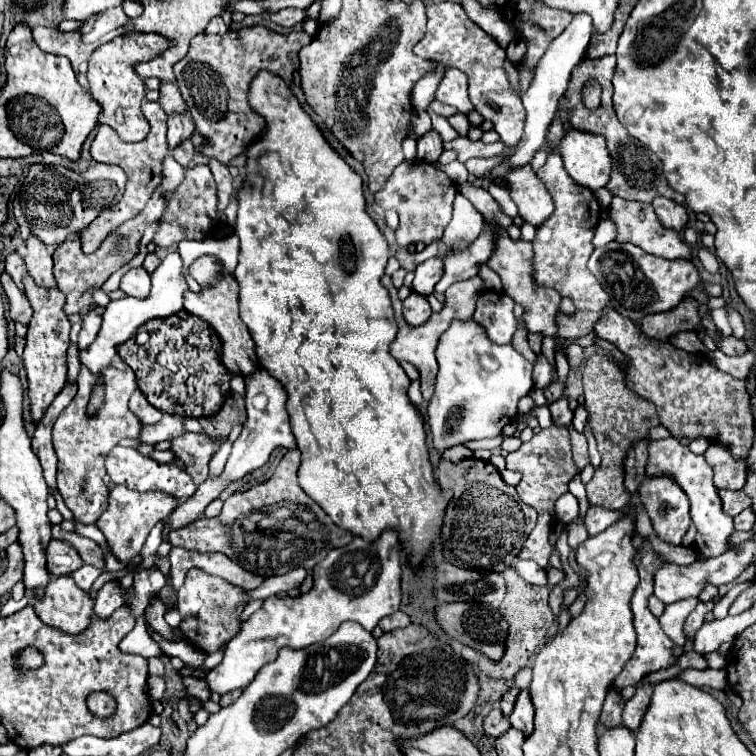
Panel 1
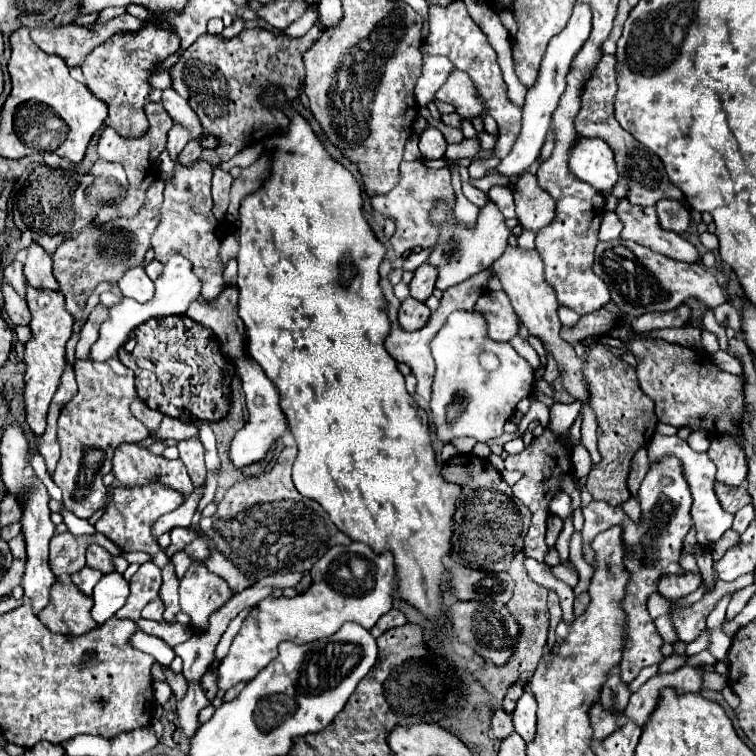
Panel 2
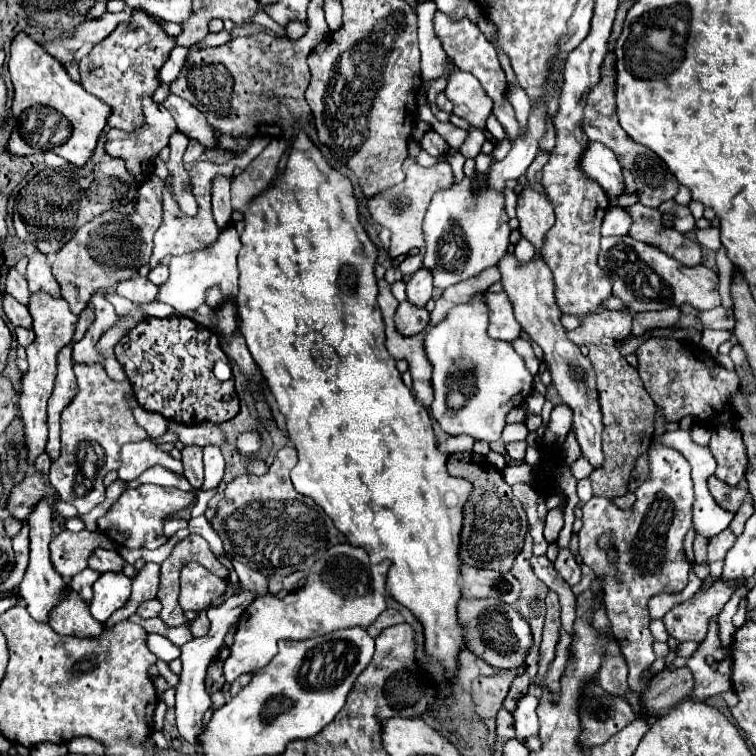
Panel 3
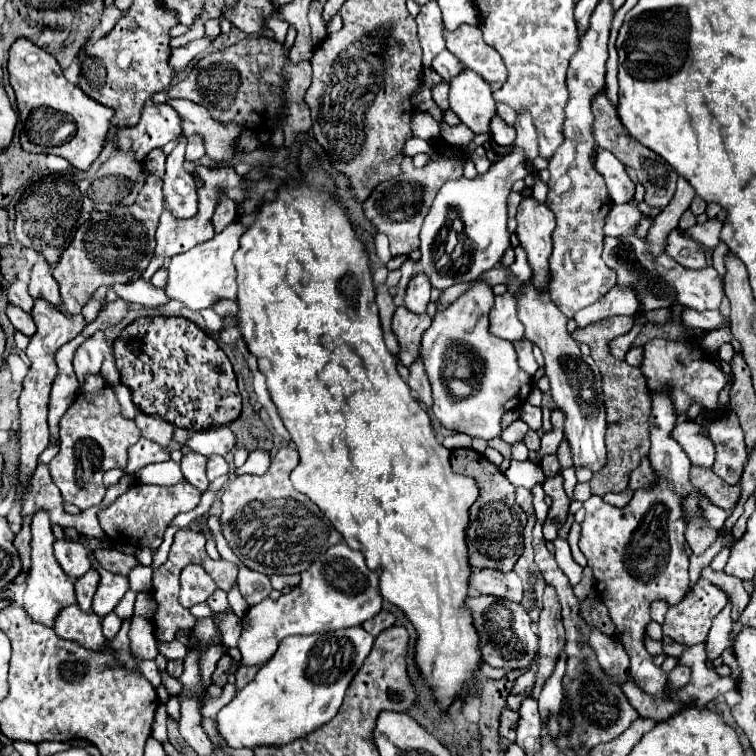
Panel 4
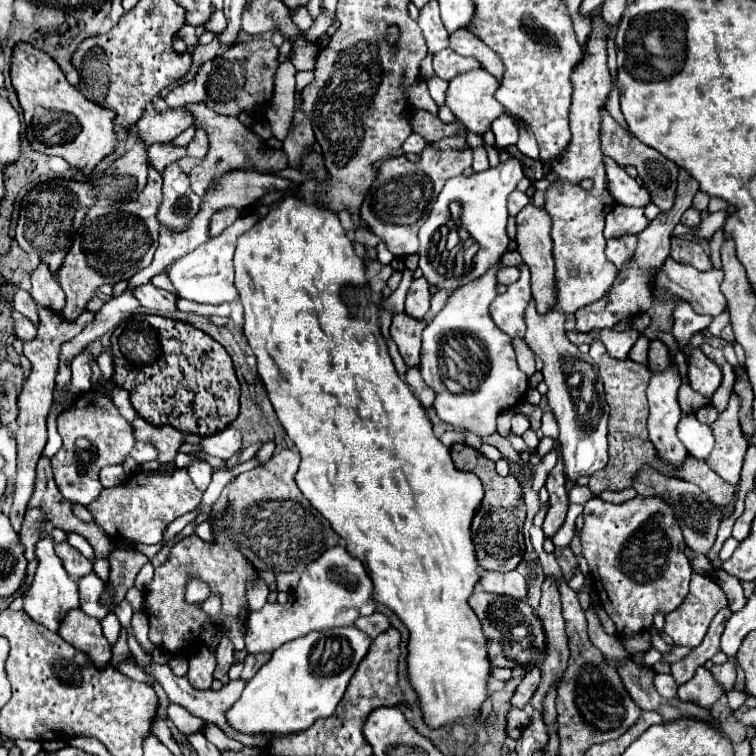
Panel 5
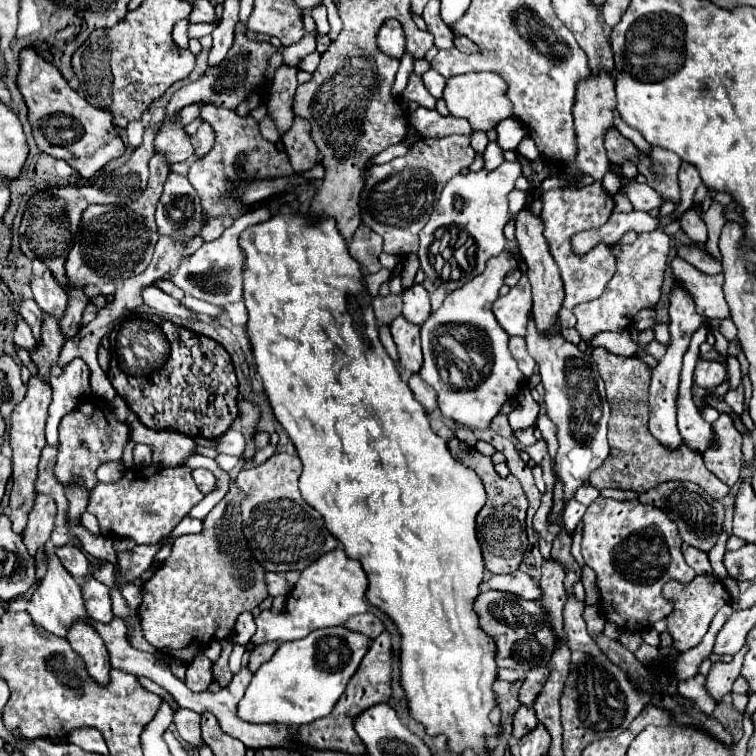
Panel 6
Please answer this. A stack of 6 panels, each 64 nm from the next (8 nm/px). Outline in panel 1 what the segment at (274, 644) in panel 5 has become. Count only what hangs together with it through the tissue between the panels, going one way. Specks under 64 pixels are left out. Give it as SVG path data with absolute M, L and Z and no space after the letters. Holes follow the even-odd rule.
M386 530L374 542L354 536L348 546L332 550L314 568L314 588L308 594L300 594L298 598L272 596L258 612L242 622L242 630L228 642L224 650L224 660L204 678L210 692L224 696L226 692L238 688L244 690L264 664L276 660L280 648L300 650L310 644L318 644L334 634L346 620L358 622L362 628L372 632L384 616L400 610L400 578L402 544L398 540L398 532Z

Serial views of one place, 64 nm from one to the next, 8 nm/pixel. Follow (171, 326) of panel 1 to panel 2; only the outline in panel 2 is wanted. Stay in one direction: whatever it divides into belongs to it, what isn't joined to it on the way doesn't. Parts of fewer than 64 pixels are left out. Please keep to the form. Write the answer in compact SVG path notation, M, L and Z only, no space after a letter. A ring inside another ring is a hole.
M180 314L152 318L146 324L140 324L132 338L136 338L138 344L132 350L122 346L118 358L134 372L140 400L166 416L186 422L216 422L226 416L230 408L232 370L222 374L222 368L228 364L220 352L220 342L210 328L204 328L186 314Z

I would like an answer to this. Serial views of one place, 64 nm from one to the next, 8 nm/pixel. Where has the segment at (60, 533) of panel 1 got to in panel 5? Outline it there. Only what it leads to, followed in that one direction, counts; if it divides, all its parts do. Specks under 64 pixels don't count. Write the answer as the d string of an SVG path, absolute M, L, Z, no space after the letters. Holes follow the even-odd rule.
M112 550L108 556L110 562L110 588L114 590L114 606L126 596L134 586L138 570L148 562L148 558L138 550Z

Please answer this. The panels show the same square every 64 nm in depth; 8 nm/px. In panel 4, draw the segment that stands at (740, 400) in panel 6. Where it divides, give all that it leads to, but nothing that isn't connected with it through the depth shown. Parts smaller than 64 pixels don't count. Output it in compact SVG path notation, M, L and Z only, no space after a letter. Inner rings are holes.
M730 412L724 418L714 420L708 426L710 440L716 448L716 462L712 470L728 484L738 484L748 462L748 448L744 444L744 432L738 424L738 416Z

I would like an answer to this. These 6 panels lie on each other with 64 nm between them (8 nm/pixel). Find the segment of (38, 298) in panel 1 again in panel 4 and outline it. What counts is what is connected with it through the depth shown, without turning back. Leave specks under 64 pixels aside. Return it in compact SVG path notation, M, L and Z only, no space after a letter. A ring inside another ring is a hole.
M42 298L36 300L36 304L32 308L32 318L36 322L36 334L32 336L32 340L26 348L26 356L30 358L32 366L24 378L24 388L20 394L20 430L18 430L18 436L20 436L20 480L22 480L22 486L26 486L28 478L32 476L34 468L38 466L38 456L48 446L50 434L48 434L46 414L48 414L48 396L52 390L52 380L56 376L54 354L62 344L76 338L84 328L82 316L70 316L70 312L66 312L64 304L54 308L54 304L50 304L48 300L42 300Z

